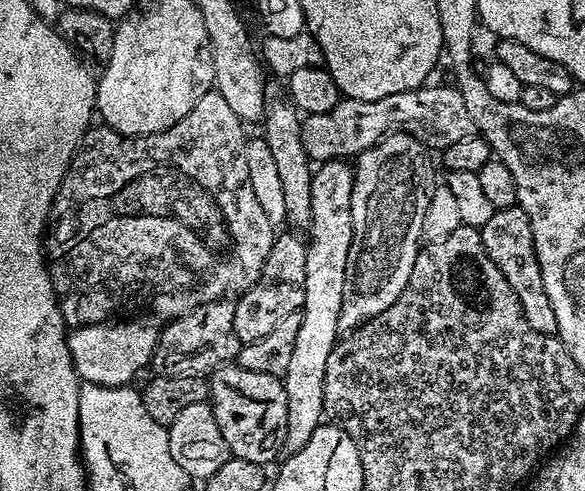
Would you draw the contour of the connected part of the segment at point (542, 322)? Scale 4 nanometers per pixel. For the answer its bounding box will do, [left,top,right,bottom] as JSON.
[480,207,557,337]

